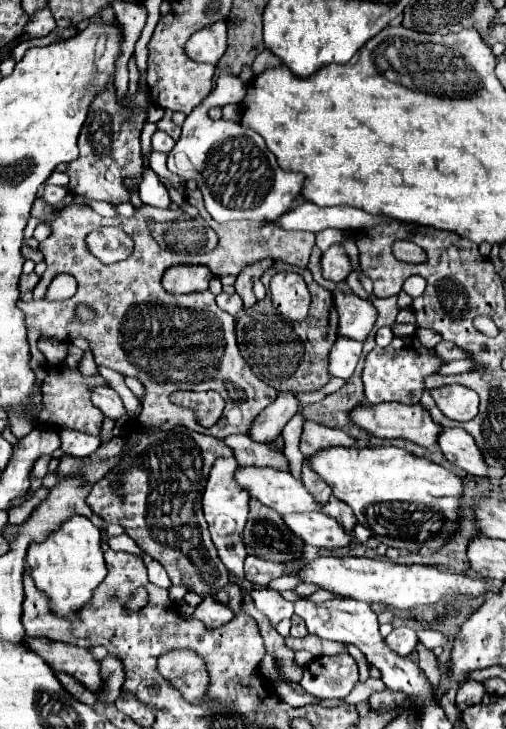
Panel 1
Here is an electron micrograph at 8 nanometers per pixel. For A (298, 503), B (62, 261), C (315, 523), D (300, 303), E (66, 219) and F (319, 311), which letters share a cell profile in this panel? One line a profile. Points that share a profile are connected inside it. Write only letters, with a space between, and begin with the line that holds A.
A
B E
C
D
F

